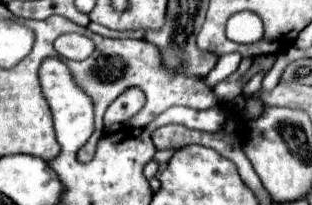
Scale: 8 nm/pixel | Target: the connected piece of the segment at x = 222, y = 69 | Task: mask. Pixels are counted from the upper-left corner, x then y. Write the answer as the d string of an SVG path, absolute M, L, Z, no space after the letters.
M230 53L230 55L224 55L218 59L216 67L206 75L206 85L212 89L216 87L220 81L224 81L228 75L232 75L236 69L238 69L238 63L240 63L242 57L238 57L236 53Z

